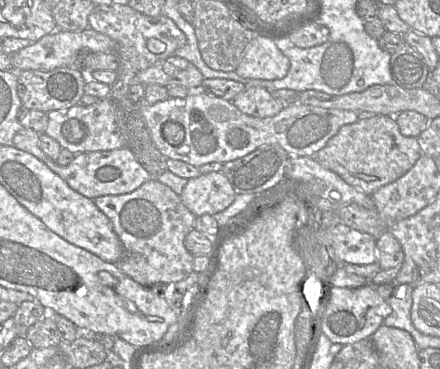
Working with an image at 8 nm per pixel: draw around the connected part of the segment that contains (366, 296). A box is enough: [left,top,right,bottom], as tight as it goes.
[320,283,392,344]

